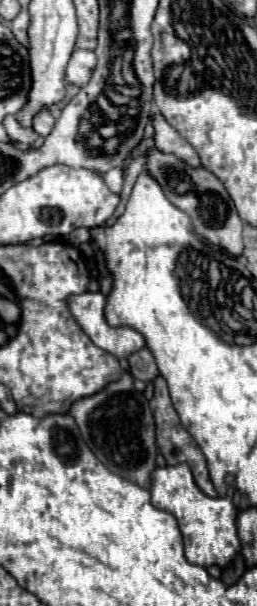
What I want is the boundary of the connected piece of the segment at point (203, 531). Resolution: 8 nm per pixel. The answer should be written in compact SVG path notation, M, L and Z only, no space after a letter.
M173 465L153 471L151 503L157 509L163 509L179 521L179 529L185 541L185 557L193 565L209 567L217 565L221 569L229 567L233 557L241 551L241 541L237 535L237 507L231 497L209 497L193 481L189 465Z

